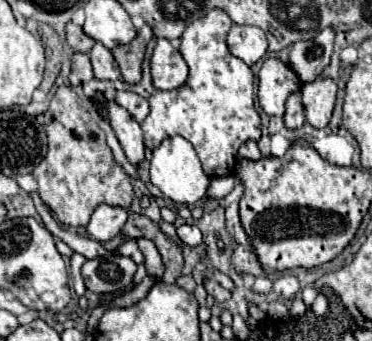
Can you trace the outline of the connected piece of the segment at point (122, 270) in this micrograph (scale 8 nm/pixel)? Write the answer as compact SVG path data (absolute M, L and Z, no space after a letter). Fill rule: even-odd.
M119 255L89 259L81 267L85 287L97 295L125 289L131 283L135 271L137 271L135 261Z

